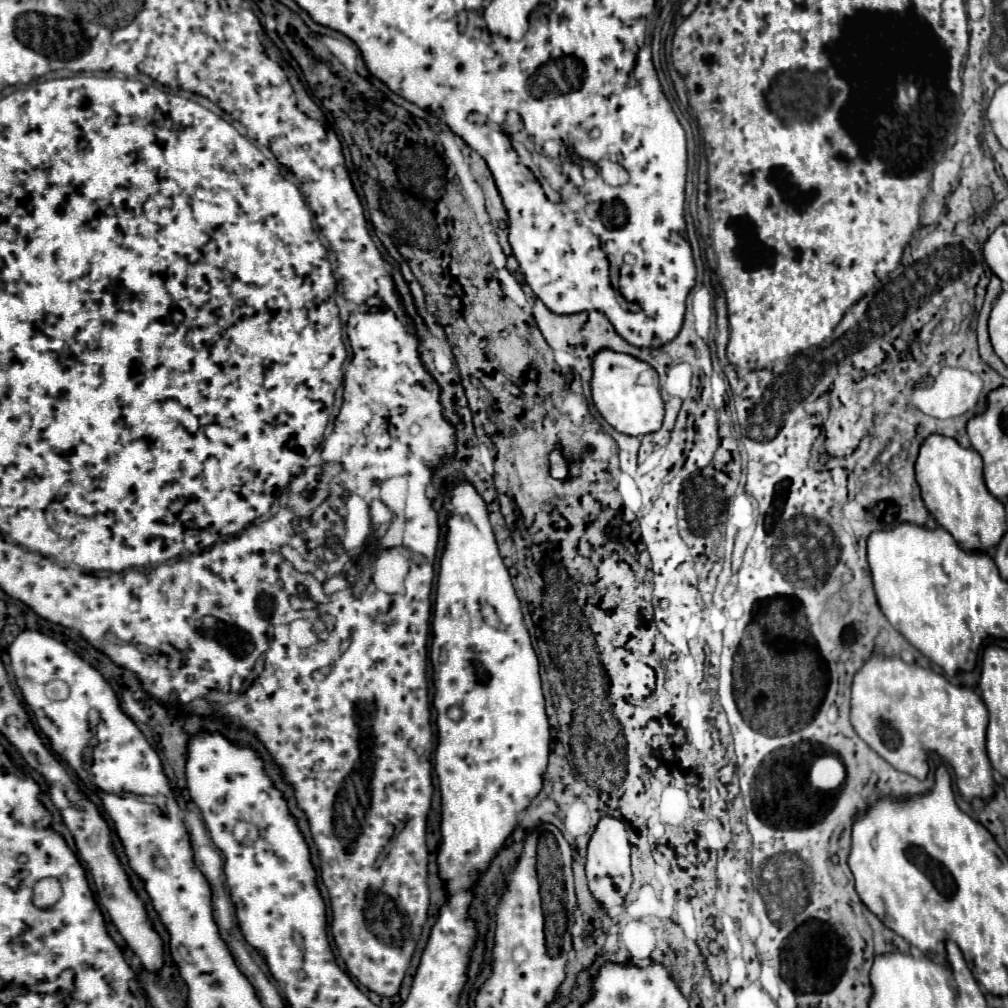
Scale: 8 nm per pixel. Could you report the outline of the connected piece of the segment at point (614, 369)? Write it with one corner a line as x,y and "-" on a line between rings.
602,350
594,356
594,376
592,376
592,400
602,414
602,418
618,432
628,436
654,434
662,428
664,420
664,400
660,396
658,374
652,366
636,360
628,354
616,354

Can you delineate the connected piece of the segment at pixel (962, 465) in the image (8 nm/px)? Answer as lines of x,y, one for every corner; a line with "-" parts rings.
930,434
918,450
914,470
928,512
964,550
990,552
998,544
1006,532
1006,512
1004,504
994,498
984,484
982,458
976,450
960,446
950,436

